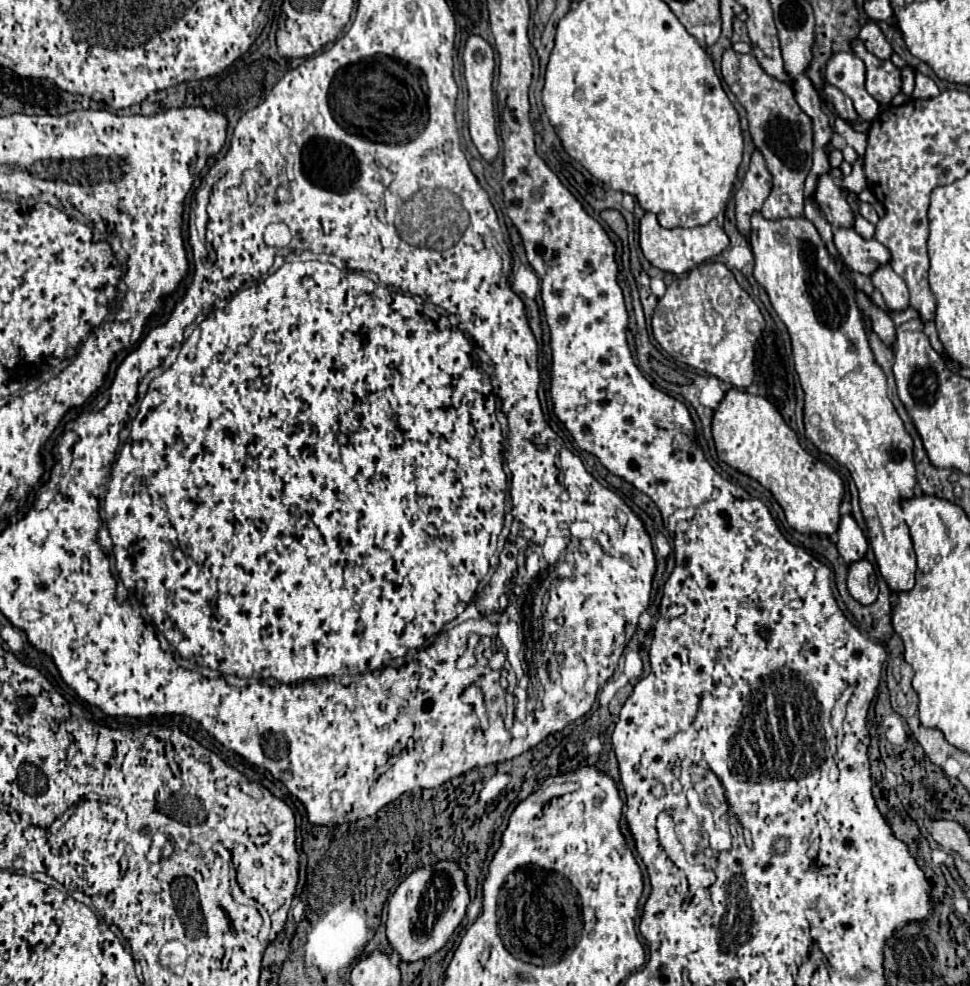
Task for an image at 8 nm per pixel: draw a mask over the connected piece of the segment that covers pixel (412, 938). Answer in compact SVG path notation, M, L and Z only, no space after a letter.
M438 861L430 867L416 869L398 885L388 903L386 935L392 949L400 953L402 961L418 961L434 955L448 943L454 929L464 919L468 903L466 873L456 861Z

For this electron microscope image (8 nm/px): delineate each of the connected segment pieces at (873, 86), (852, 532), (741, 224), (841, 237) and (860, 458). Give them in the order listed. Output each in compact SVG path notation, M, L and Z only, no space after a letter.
M852 39L852 53L860 57L866 65L866 91L878 101L878 103L890 103L894 95L900 93L900 69L888 59L882 61L876 55L868 53L864 43L860 39Z
M842 515L836 535L838 535L838 541L836 541L838 553L844 557L846 565L860 561L864 557L868 543L866 543L862 529L858 527L858 523L854 521L852 515Z
M754 151L750 169L742 181L742 187L736 191L734 201L736 201L736 227L740 235L748 239L750 235L750 217L754 211L762 209L762 203L770 195L772 189L772 179L766 169L766 163L760 155L760 151Z
M838 228L833 241L841 260L854 273L872 275L880 265L890 263L890 251L872 239L862 239L852 228Z
M754 213L750 241L754 253L754 279L766 289L774 311L786 325L792 339L794 365L804 389L806 437L822 453L828 453L850 471L860 493L860 509L868 525L868 539L870 547L874 549L880 573L892 591L910 591L914 587L916 555L910 531L902 519L900 499L914 495L916 469L912 461L912 439L906 433L892 401L888 399L886 375L876 363L868 345L868 335L862 313L856 305L854 289L846 285L816 227L806 217L768 221L760 213Z

